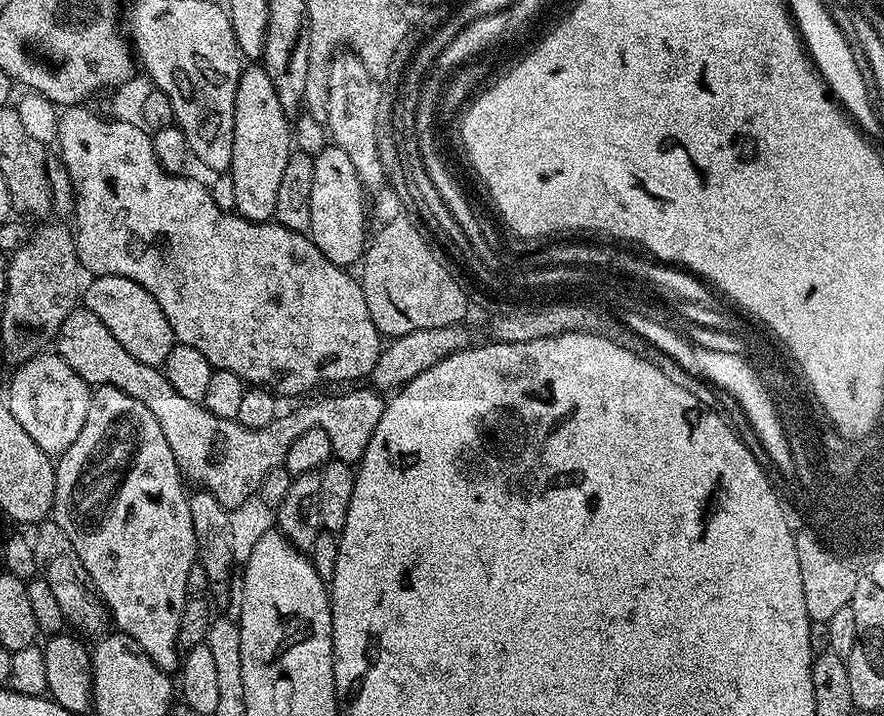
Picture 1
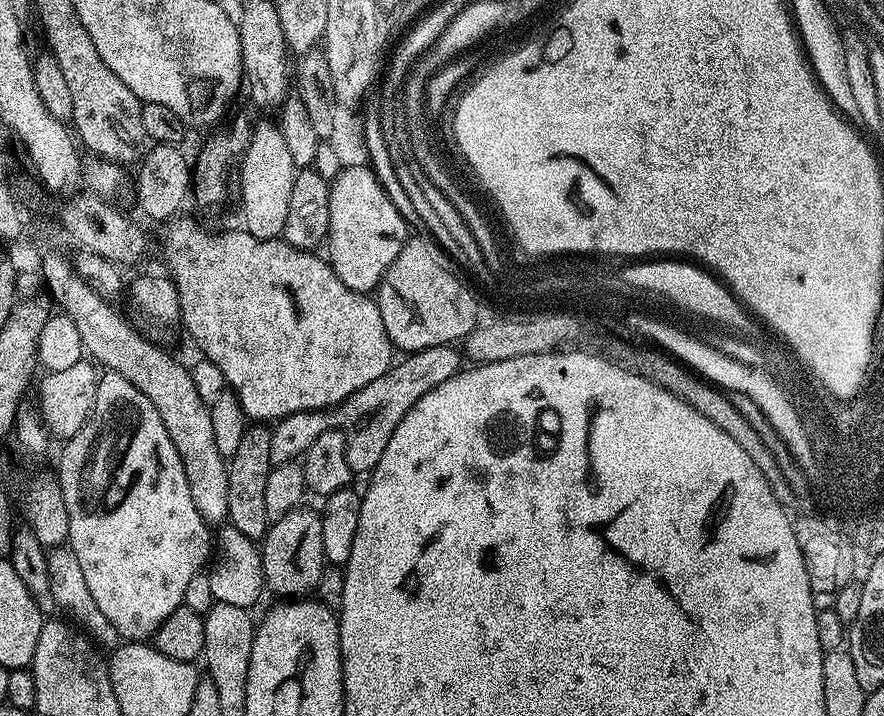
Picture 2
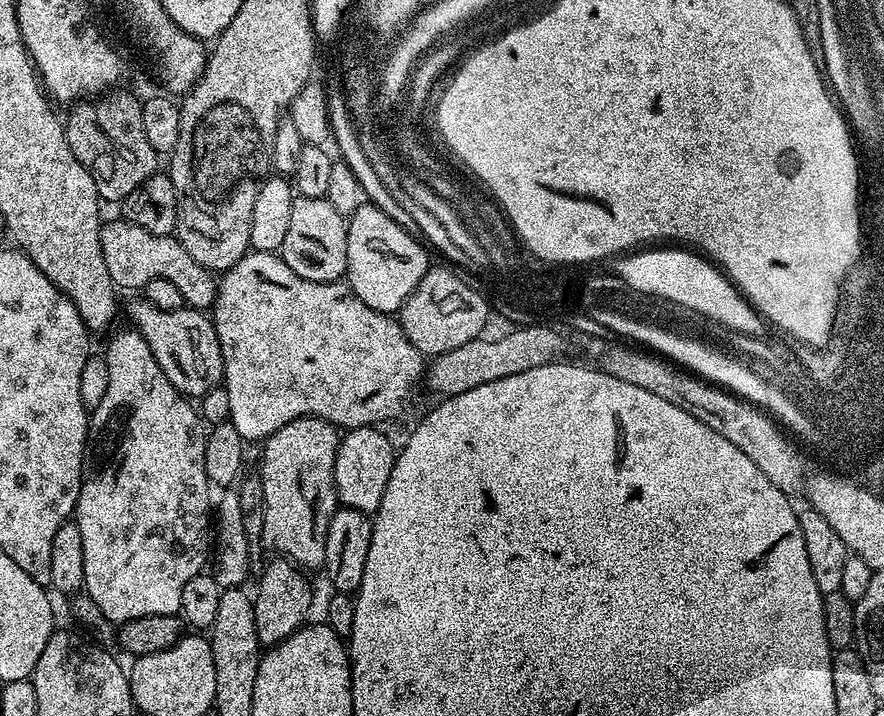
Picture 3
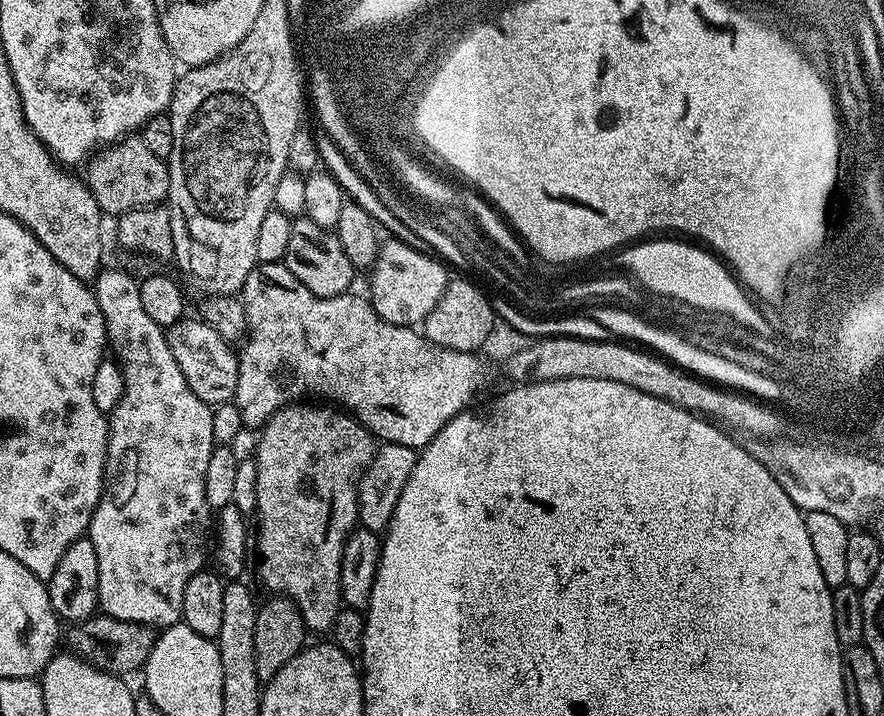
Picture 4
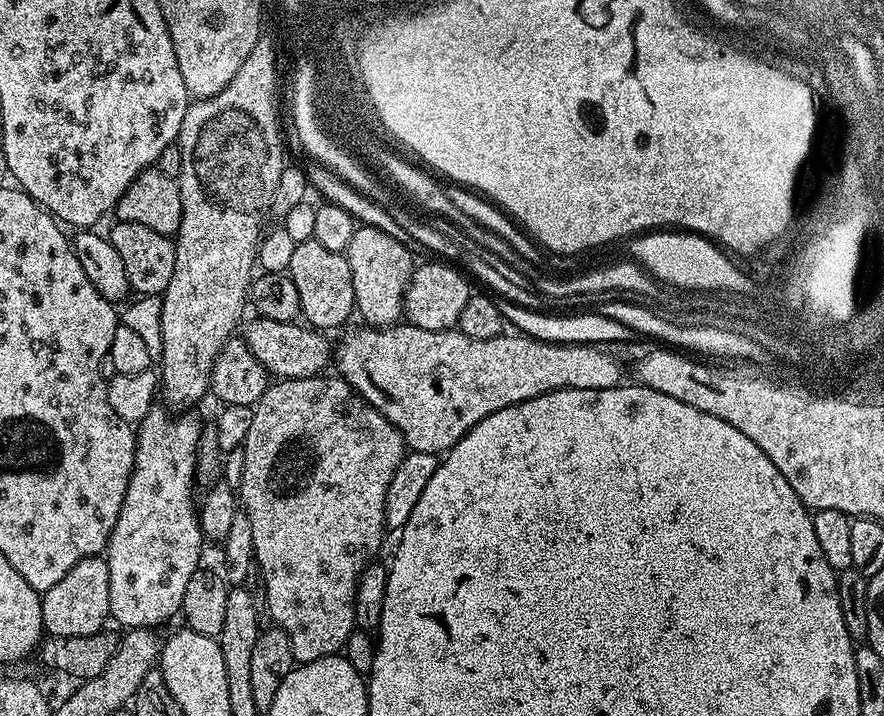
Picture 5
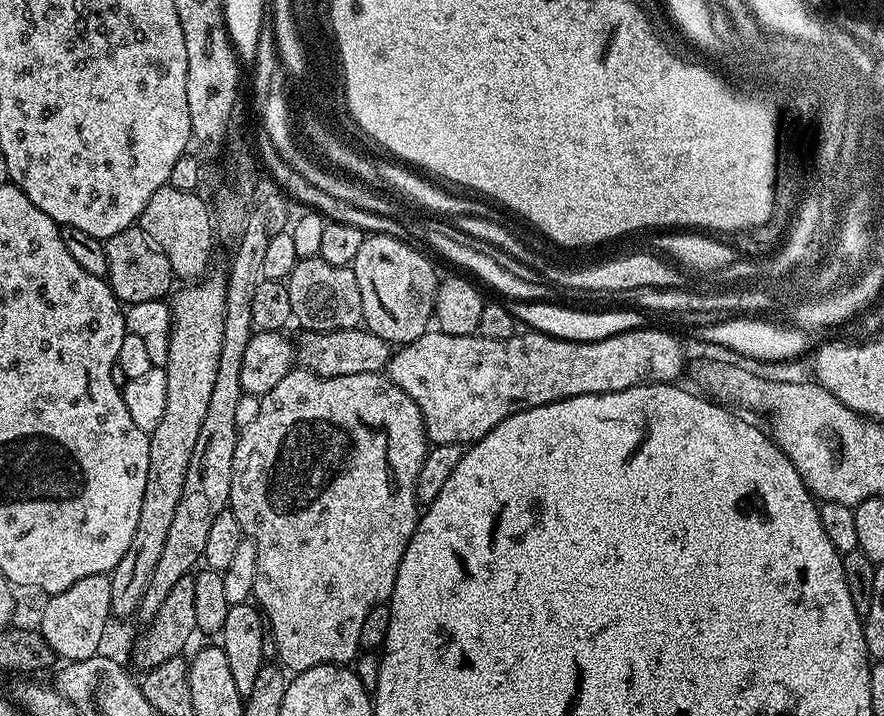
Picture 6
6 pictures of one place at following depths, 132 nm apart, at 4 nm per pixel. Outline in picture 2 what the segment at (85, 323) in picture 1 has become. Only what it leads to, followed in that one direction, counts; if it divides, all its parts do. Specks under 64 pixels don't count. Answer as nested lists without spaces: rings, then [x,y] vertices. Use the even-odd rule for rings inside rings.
[[[451,344],[434,346],[421,352],[405,355],[401,364],[400,361],[393,363],[392,367],[386,370],[386,374],[382,374],[382,378],[374,378],[374,382],[362,386],[362,390],[350,394],[350,398],[346,398],[336,405],[333,412],[328,410],[299,412],[298,414],[290,414],[285,420],[275,421],[274,427],[271,429],[273,465],[291,464],[299,461],[314,442],[314,438],[318,438],[318,434],[330,430],[335,425],[344,435],[346,462],[351,466],[353,473],[370,474],[378,466],[378,458],[382,458],[382,453],[386,450],[386,442],[390,442],[390,434],[394,434],[394,430],[398,430],[398,422],[402,422],[402,418],[406,418],[406,414],[414,406],[414,402],[418,402],[418,398],[422,398],[422,394],[430,394],[430,390],[434,390],[434,386],[442,386],[442,382],[446,382],[461,371],[460,356],[462,360],[461,349]]]

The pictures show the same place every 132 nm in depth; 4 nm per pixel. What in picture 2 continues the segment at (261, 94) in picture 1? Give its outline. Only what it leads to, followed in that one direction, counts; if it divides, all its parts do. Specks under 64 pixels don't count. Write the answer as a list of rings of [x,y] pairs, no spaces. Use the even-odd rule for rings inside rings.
[[[275,123],[272,124],[260,124],[251,129],[250,139],[248,142],[248,149],[244,151],[244,155],[240,157],[238,161],[238,172],[240,168],[240,216],[244,219],[242,224],[243,231],[249,232],[254,238],[259,240],[275,240],[282,237],[284,227],[286,226],[286,209],[290,206],[290,186],[294,186],[294,178],[298,171],[294,158],[290,158],[290,149],[286,146],[286,142],[282,139],[279,127]]]

